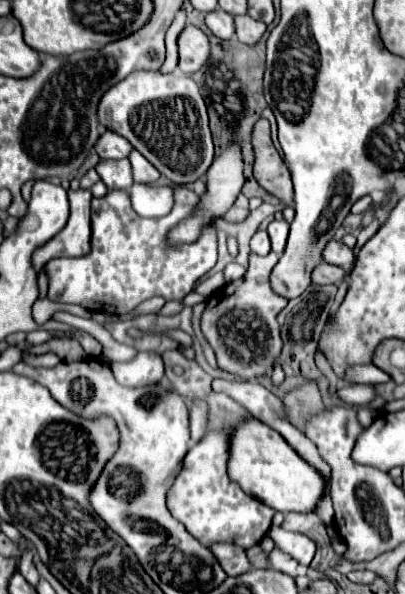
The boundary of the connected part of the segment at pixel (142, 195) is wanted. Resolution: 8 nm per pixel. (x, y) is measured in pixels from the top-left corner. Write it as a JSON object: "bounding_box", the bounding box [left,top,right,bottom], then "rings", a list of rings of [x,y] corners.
{"bounding_box":[129,185,173,217],"rings":[[[139,185],[129,189],[133,209],[141,217],[163,217],[173,207],[173,187],[171,185]]]}

